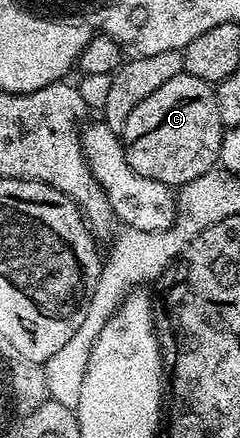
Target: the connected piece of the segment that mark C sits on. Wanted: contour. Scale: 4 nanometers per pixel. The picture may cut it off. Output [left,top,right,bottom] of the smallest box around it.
[121,73,224,189]

